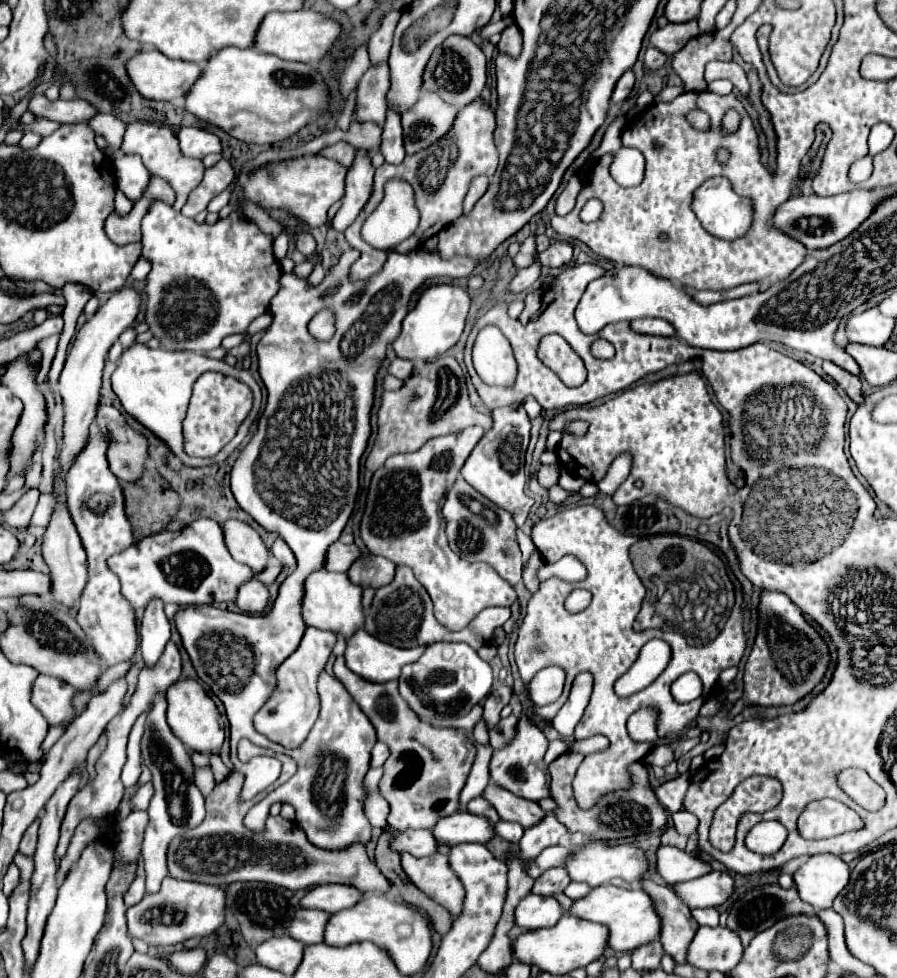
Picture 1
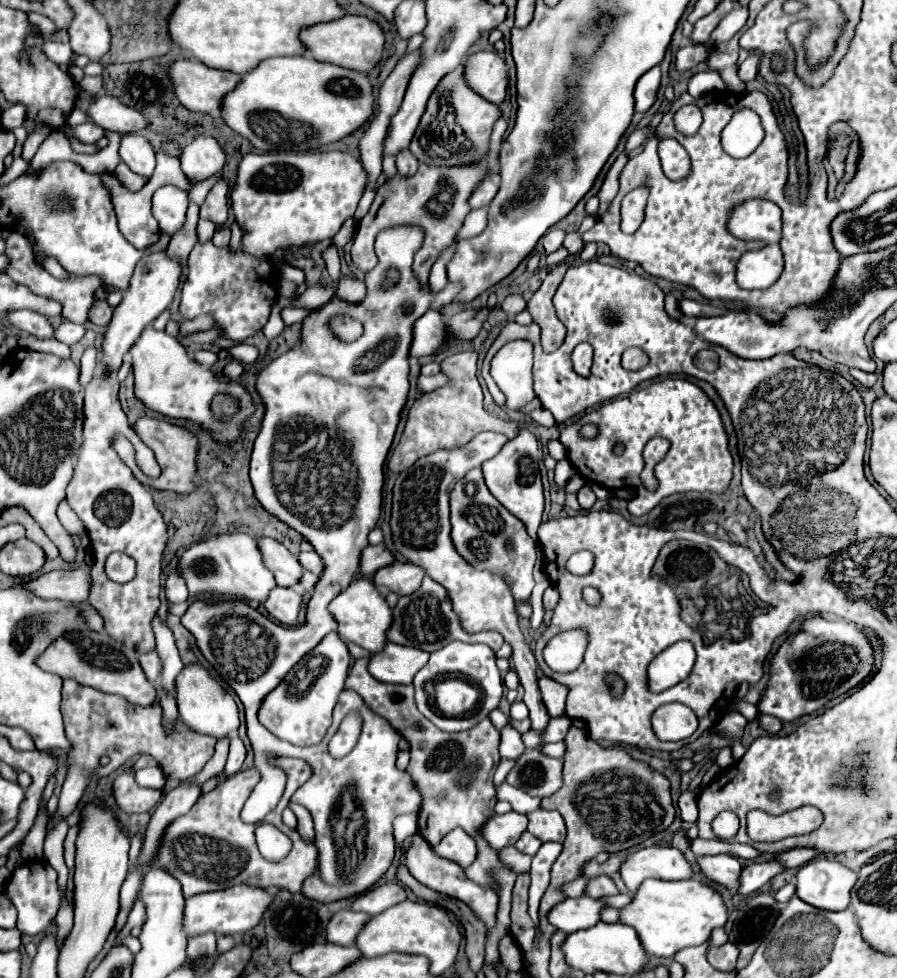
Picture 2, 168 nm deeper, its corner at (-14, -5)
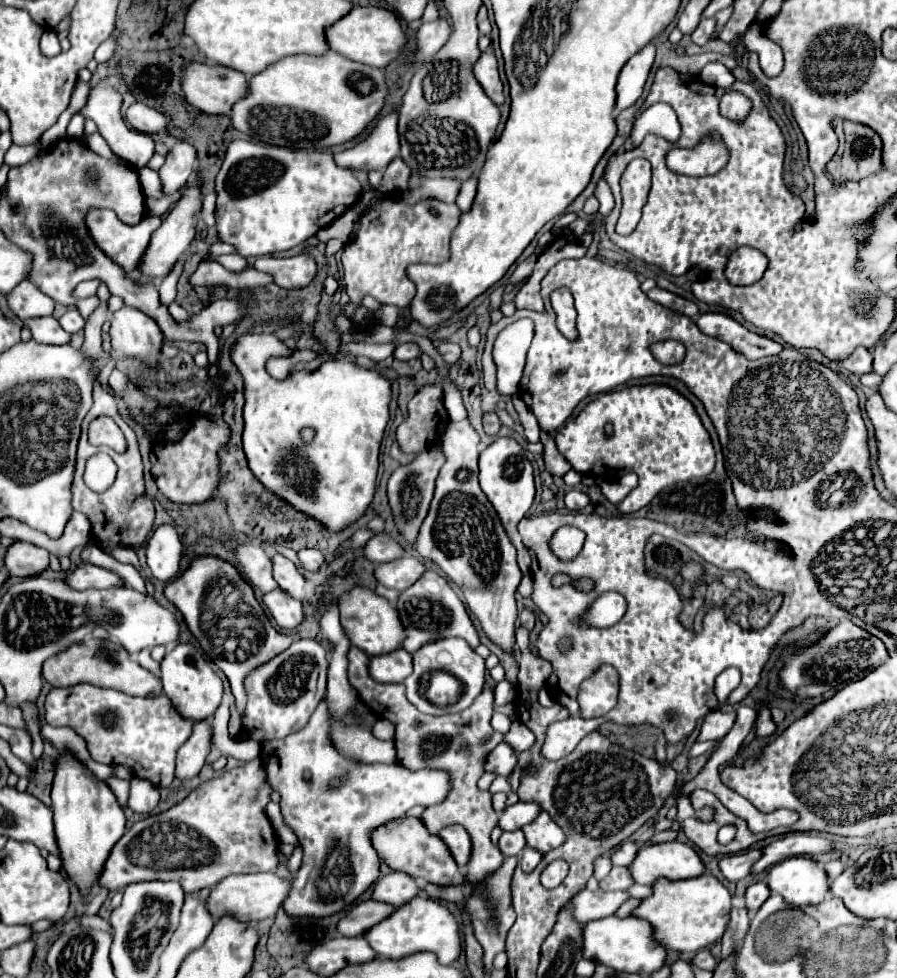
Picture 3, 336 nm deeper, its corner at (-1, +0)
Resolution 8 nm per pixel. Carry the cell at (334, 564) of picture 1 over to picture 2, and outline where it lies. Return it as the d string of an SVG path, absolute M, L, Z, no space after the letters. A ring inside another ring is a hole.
M368 545L364 549L364 555L360 557L360 573L364 577L372 577L378 569L382 569L384 565L390 565L394 561L396 561L396 557L386 545Z

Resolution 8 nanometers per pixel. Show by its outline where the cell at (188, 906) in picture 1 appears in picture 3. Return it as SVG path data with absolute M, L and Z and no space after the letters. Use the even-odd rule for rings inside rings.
M265 872L265 874L233 874L223 878L223 882L219 882L217 886L211 888L209 896L207 896L207 910L211 910L213 920L217 922L223 914L231 914L233 918L239 918L239 922L259 922L263 918L275 916L277 908L283 904L283 900L287 898L291 882L277 878L273 872Z

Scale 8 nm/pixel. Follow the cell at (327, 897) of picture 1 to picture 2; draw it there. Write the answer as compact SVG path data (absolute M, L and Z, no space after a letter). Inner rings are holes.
M380 883L376 887L372 887L368 893L360 895L352 909L354 911L364 911L368 915L380 915L382 911L394 907L396 903L402 903L408 899L408 893L402 885L398 883Z

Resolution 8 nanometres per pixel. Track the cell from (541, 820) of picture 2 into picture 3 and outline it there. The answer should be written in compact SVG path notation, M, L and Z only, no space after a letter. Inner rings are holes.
M545 810L539 812L539 818L535 818L535 822L523 826L521 830L527 838L527 846L539 850L541 854L545 854L565 842L565 834L563 834L561 826L557 822L553 822Z

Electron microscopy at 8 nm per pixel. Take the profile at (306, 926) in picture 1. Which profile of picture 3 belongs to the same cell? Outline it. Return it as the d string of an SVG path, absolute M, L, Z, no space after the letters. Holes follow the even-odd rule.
M363 900L349 908L349 912L339 920L341 936L359 936L363 930L369 930L373 924L387 918L395 908L375 900Z

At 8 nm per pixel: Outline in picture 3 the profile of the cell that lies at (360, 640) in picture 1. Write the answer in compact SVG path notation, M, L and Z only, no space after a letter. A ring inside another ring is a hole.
M399 648L391 654L371 656L369 670L371 670L371 678L375 678L375 682L383 682L383 684L403 682L413 672L411 654L403 648Z

